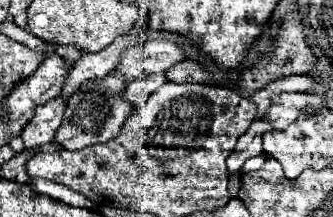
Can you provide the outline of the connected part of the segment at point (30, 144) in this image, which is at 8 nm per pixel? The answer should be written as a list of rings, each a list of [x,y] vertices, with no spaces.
[[[58,96],[48,100],[42,106],[34,108],[34,116],[28,120],[28,124],[22,128],[22,140],[26,148],[36,148],[42,144],[48,144],[54,140],[62,120],[64,120],[66,102]]]

